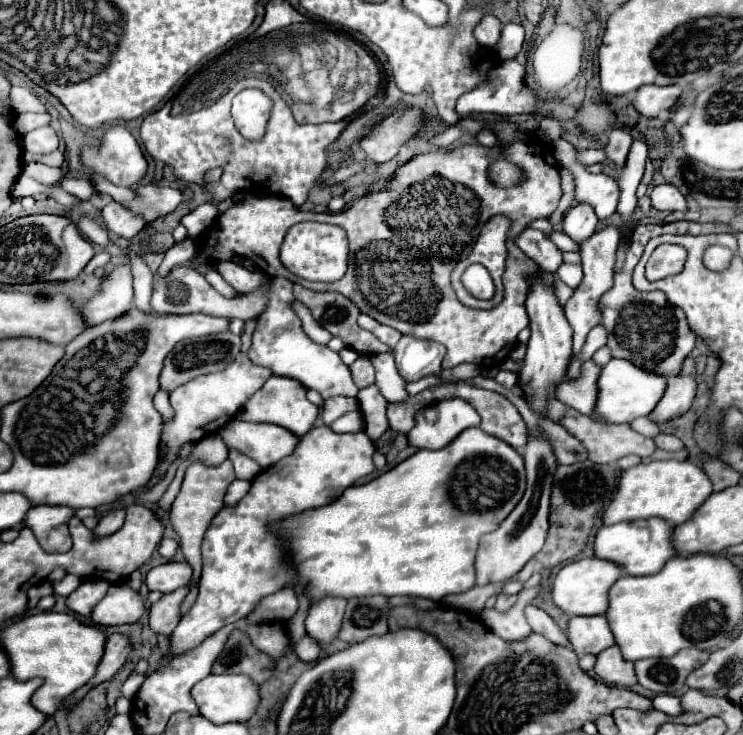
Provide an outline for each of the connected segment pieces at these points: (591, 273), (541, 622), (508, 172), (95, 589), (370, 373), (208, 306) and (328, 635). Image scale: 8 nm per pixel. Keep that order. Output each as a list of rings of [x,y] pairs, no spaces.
[[[607,226],[601,232],[595,232],[591,238],[587,238],[581,244],[581,266],[583,266],[585,276],[583,276],[581,284],[573,290],[573,296],[565,304],[565,314],[567,314],[567,320],[569,320],[571,328],[573,328],[573,350],[575,352],[581,350],[587,332],[593,326],[599,324],[601,312],[597,308],[597,302],[611,288],[611,282],[613,282],[613,266],[615,266],[615,252],[617,252],[617,246],[621,244],[621,240],[623,240],[621,230],[617,226]]]
[[[527,606],[525,608],[525,618],[529,622],[529,626],[533,628],[533,632],[545,636],[547,640],[555,642],[555,644],[569,644],[565,634],[559,630],[559,626],[553,622],[553,618],[549,614],[545,614],[541,608],[535,608],[535,606]]]
[[[497,160],[493,166],[491,166],[491,180],[497,184],[497,186],[513,186],[517,184],[521,178],[521,172],[517,166],[505,162],[505,160]]]
[[[101,578],[85,580],[75,592],[69,594],[69,608],[85,618],[91,616],[95,604],[107,594],[109,582],[103,582]]]
[[[357,358],[351,366],[349,366],[351,374],[353,374],[353,380],[359,388],[365,388],[365,386],[371,386],[375,382],[375,368],[371,364],[369,358]]]
[[[177,266],[173,268],[167,276],[159,278],[155,276],[155,286],[153,286],[153,296],[151,296],[151,306],[157,314],[189,314],[189,312],[203,312],[209,316],[221,316],[221,318],[257,318],[259,310],[263,310],[263,306],[267,304],[267,290],[269,286],[265,286],[263,290],[259,290],[259,294],[245,294],[245,296],[237,296],[233,300],[223,298],[207,280],[201,272],[187,268],[187,266]]]
[[[323,598],[323,602],[309,606],[305,628],[317,644],[329,646],[337,638],[345,614],[345,604],[347,602],[343,598]]]

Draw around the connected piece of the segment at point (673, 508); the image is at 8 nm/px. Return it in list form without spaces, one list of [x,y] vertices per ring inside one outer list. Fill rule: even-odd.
[[[655,460],[649,464],[637,464],[621,472],[617,482],[617,492],[609,506],[605,508],[601,520],[605,526],[637,520],[637,518],[661,518],[671,526],[686,522],[695,512],[695,508],[713,492],[711,480],[701,466],[689,460]],[[675,500],[675,502],[669,502]]]

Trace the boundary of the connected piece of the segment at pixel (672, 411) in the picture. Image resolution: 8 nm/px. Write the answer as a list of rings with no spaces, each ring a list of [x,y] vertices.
[[[675,376],[667,380],[667,388],[659,404],[653,408],[653,412],[647,416],[651,422],[667,422],[673,418],[679,418],[691,408],[693,396],[695,396],[695,380],[691,376]]]

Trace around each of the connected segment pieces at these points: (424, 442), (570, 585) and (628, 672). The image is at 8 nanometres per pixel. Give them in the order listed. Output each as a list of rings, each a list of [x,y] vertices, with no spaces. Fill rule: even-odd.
[[[461,398],[443,400],[443,402],[439,402],[439,406],[429,406],[427,410],[421,410],[417,414],[417,424],[407,434],[407,442],[409,442],[409,446],[415,446],[415,448],[439,450],[439,448],[449,446],[463,430],[467,430],[471,426],[479,426],[479,422],[481,422],[481,418],[471,404],[463,402]]]
[[[583,558],[583,560],[577,560],[577,562],[565,564],[553,580],[553,590],[551,590],[553,604],[557,608],[561,608],[565,614],[571,614],[571,616],[599,616],[599,614],[605,614],[607,592],[621,574],[623,574],[623,570],[613,566],[613,562],[599,560],[599,558]],[[585,612],[595,612],[595,614],[585,614]]]
[[[611,646],[611,648],[603,650],[601,654],[597,654],[597,662],[593,666],[593,672],[599,676],[601,682],[605,682],[609,686],[631,688],[633,684],[637,684],[633,664],[623,660],[617,646]]]

